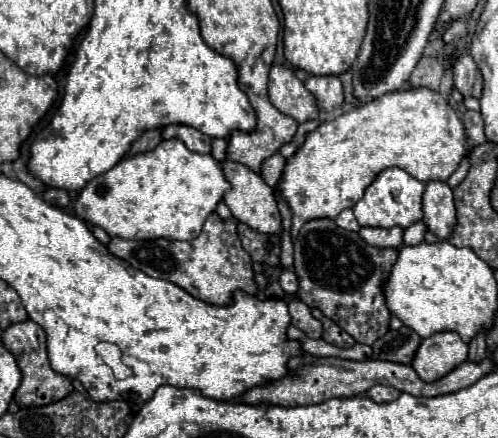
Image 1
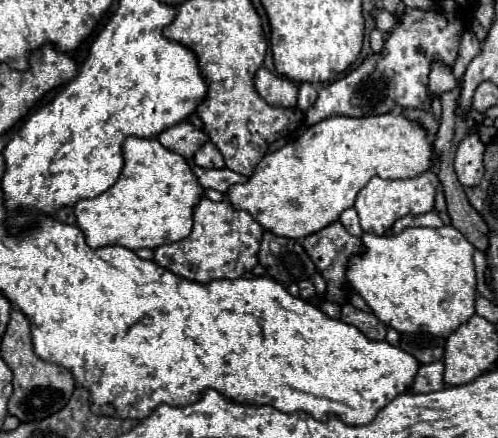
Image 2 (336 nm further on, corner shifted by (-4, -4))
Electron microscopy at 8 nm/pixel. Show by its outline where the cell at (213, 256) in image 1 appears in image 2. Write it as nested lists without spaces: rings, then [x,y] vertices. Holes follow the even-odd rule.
[[[201,196],[201,200],[193,208],[191,234],[179,242],[159,246],[155,250],[153,260],[169,268],[177,276],[183,276],[187,280],[197,280],[203,284],[217,278],[235,280],[257,266],[261,236],[263,228],[251,218],[249,212],[235,210],[227,200],[213,202],[207,196]]]

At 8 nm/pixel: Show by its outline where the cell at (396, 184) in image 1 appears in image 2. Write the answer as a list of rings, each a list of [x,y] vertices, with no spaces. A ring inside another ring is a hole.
[[[427,170],[415,178],[407,178],[407,180],[381,180],[377,176],[371,178],[361,188],[361,192],[357,194],[357,200],[355,200],[355,210],[359,214],[361,228],[365,232],[373,232],[373,234],[387,234],[397,218],[403,218],[409,214],[417,216],[417,214],[425,214],[425,212],[433,210],[437,186],[439,186],[437,174],[433,174],[431,170]]]

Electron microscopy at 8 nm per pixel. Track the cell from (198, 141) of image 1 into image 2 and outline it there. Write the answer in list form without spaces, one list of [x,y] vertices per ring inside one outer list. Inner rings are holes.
[[[205,142],[195,152],[195,164],[201,168],[225,168],[225,162],[221,160],[221,152],[213,146],[213,142]]]

